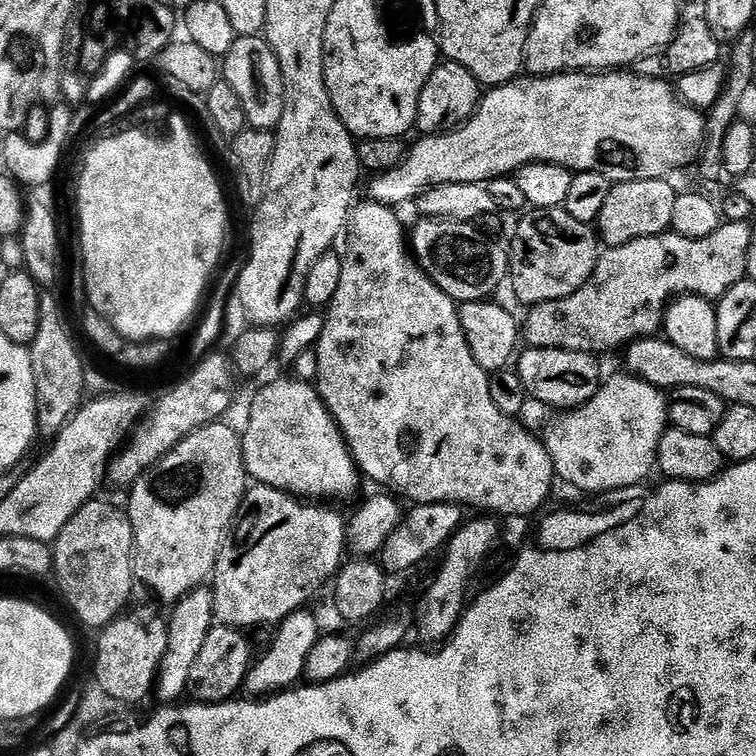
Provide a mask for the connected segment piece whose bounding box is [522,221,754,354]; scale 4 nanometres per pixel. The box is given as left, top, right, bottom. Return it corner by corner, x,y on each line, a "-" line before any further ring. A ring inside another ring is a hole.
734,221
732,223
721,223
720,228
710,238
695,240
694,238
682,238
677,232
671,230
664,232
660,236
651,236
650,238
638,238
621,248
608,248
601,251
600,261
596,264
596,276
582,290
570,294
570,298
562,298
546,304
538,304
527,309
528,317
522,320
522,336
531,347
534,348
557,348
558,350
570,350
571,352
587,352
589,354
601,354
600,352
612,352
615,348
623,349
625,346
641,339
652,338
661,331
664,323
664,313
673,298
679,298
689,294
699,294
709,302
719,301
721,296
732,289
738,282
742,282
748,274
748,255
750,254
750,244
754,239
752,233
753,225
749,221

